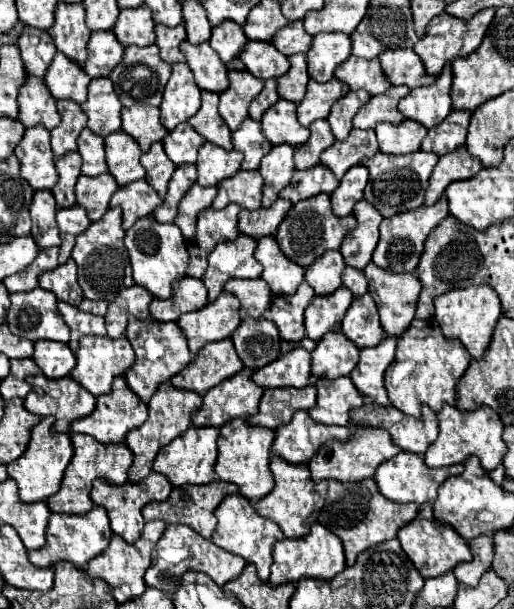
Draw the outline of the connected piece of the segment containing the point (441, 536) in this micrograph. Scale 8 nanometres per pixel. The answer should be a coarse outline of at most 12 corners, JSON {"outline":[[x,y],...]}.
{"outline":[[432,506],[398,532],[422,578],[472,558],[468,544],[434,522]]}

